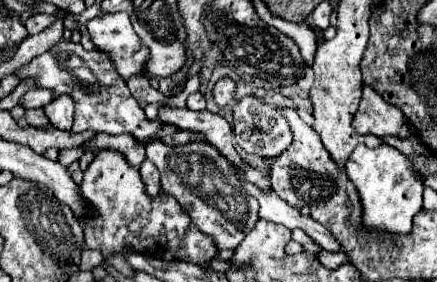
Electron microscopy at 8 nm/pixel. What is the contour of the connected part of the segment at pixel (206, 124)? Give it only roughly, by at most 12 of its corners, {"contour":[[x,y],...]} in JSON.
{"contour":[[161,107],[159,121],[199,131],[267,191],[269,177],[249,167],[233,147],[233,129],[217,113]]}

